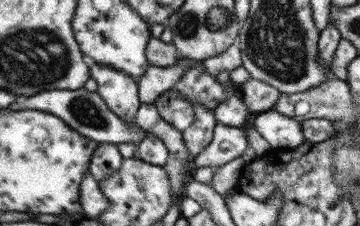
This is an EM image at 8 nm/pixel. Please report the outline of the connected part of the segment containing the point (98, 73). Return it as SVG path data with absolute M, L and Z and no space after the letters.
M99 63L91 66L90 78L97 81L96 93L101 96L105 104L129 127L137 126L135 113L141 105L138 81L123 71Z

